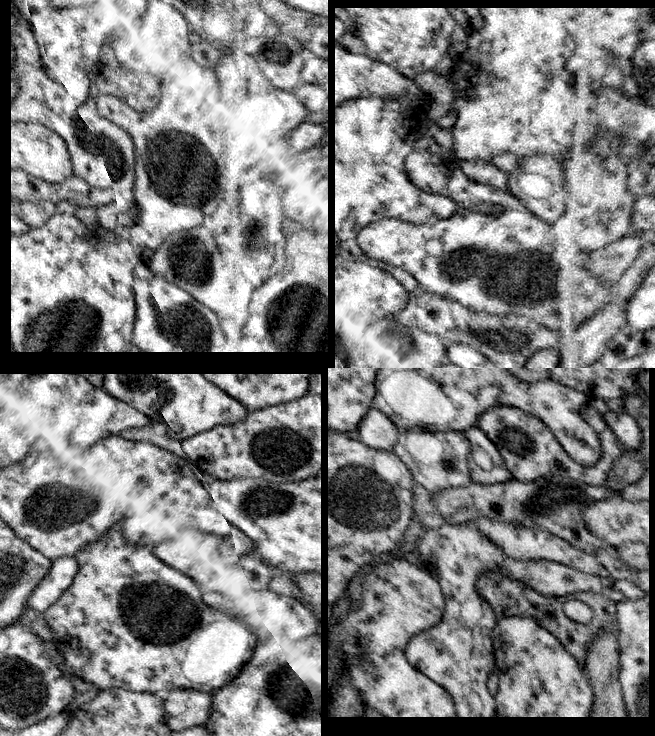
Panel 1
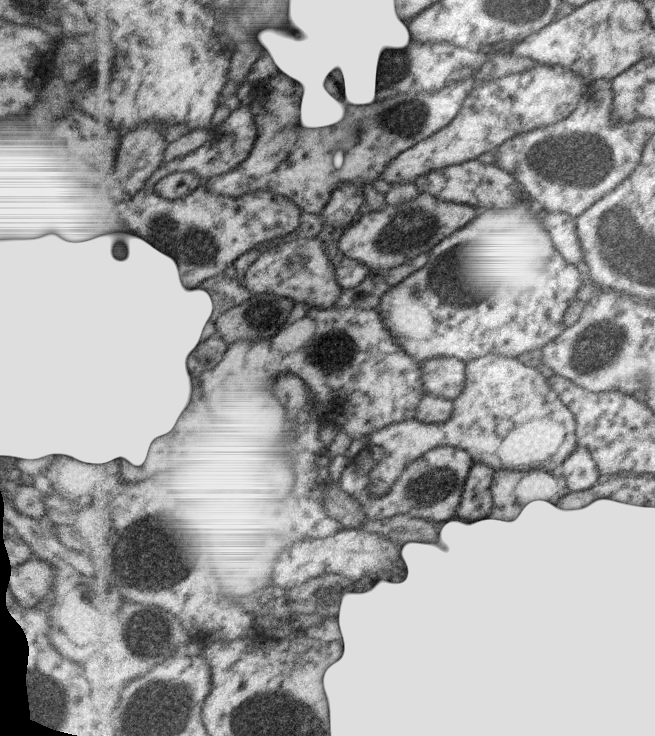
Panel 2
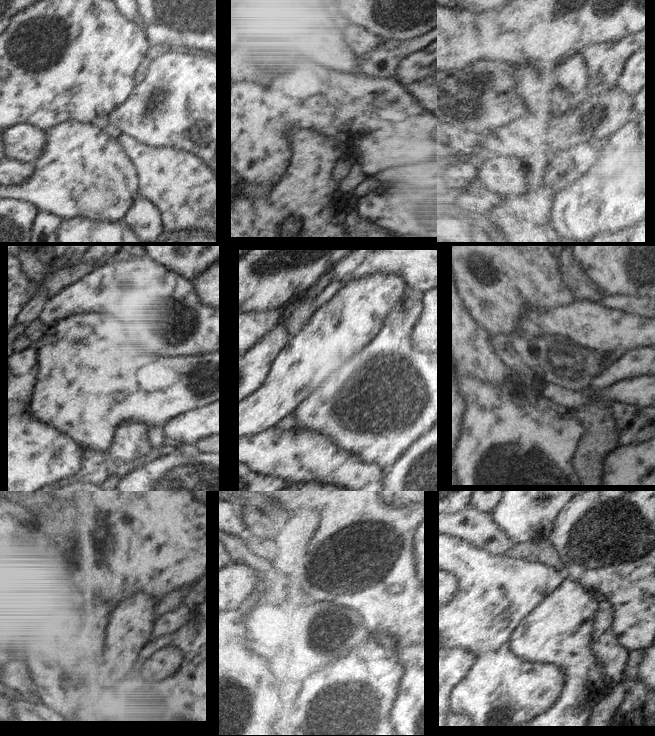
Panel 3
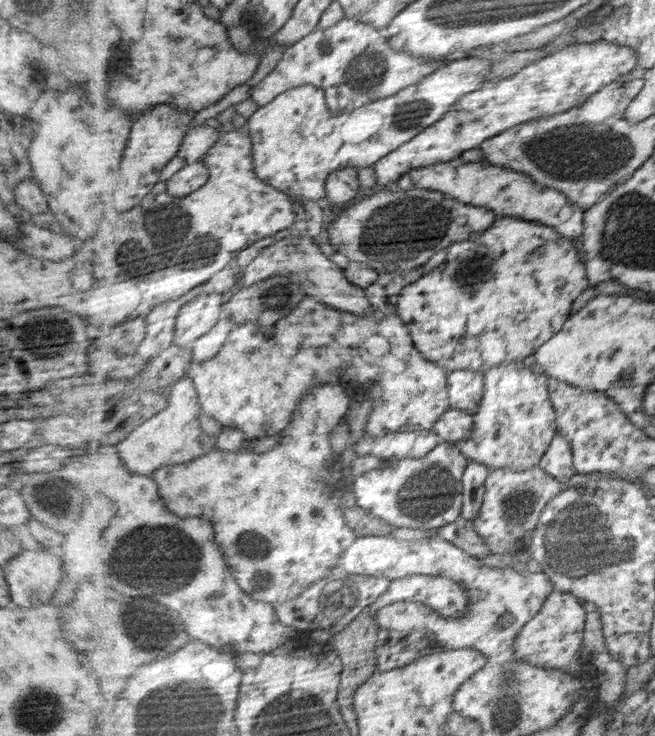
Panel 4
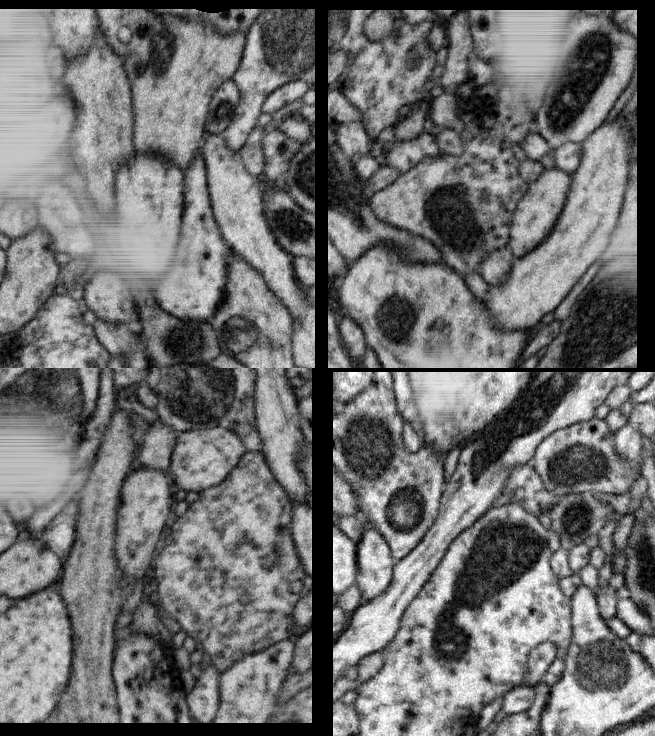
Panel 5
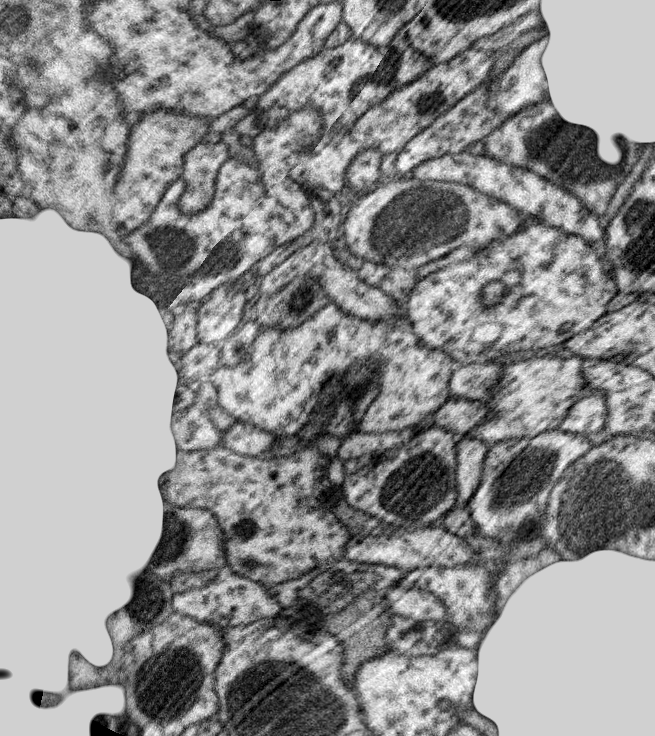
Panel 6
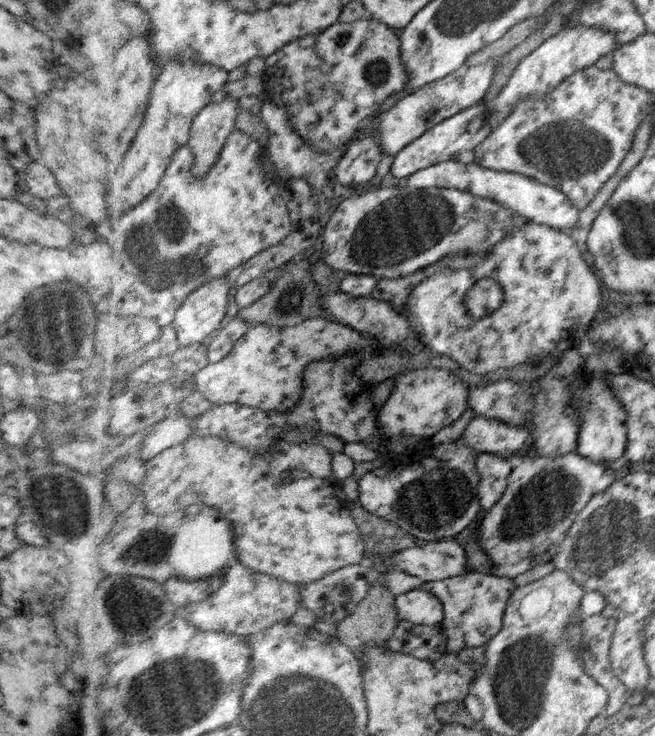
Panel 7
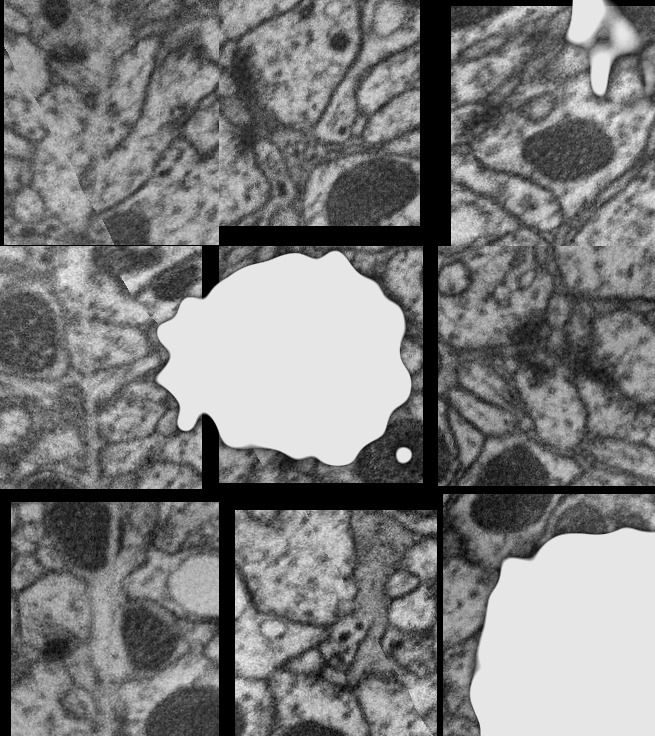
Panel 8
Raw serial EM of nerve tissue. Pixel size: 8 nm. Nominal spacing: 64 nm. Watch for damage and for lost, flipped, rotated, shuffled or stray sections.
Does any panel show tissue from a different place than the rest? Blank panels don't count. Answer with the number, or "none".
5

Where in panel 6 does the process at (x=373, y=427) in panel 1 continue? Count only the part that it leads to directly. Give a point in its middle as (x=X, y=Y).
(x=587, y=418)

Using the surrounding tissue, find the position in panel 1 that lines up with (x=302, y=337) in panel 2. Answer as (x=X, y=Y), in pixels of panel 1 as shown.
(x=345, y=343)

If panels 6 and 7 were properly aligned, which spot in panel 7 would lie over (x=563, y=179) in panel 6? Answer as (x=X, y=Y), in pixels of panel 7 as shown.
(x=547, y=178)

